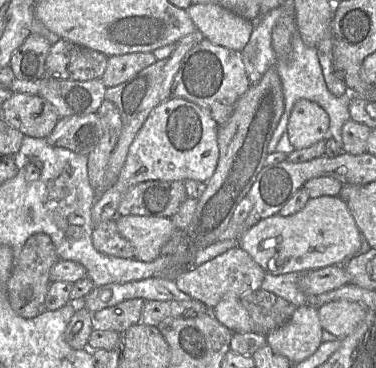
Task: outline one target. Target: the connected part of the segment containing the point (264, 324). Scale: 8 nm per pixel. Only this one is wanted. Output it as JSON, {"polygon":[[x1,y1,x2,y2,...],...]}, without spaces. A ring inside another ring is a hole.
{"polygon":[[262,288,242,295,239,300,251,317,252,332,264,336,288,322,297,308,282,297]]}

